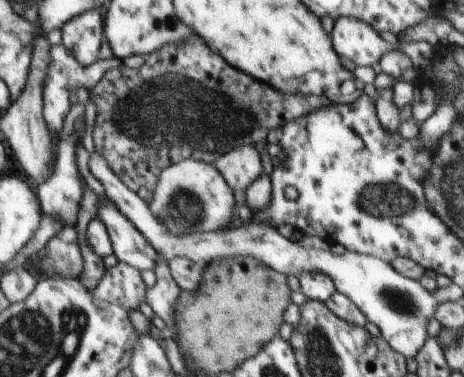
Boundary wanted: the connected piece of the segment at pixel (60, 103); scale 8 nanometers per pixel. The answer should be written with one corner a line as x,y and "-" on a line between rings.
63,43
53,45
50,50
51,62
42,90
44,100
44,119
48,129
53,135
59,135
63,130
63,120
72,106
70,94
76,92
77,87
92,89
103,78
103,75
109,70
123,65
120,57
111,57
105,60
95,61
88,67
81,66
75,55

